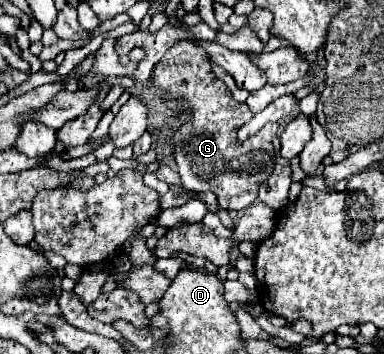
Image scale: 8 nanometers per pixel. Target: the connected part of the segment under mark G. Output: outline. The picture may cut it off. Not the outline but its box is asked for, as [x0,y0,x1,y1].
[152,41,278,211]

